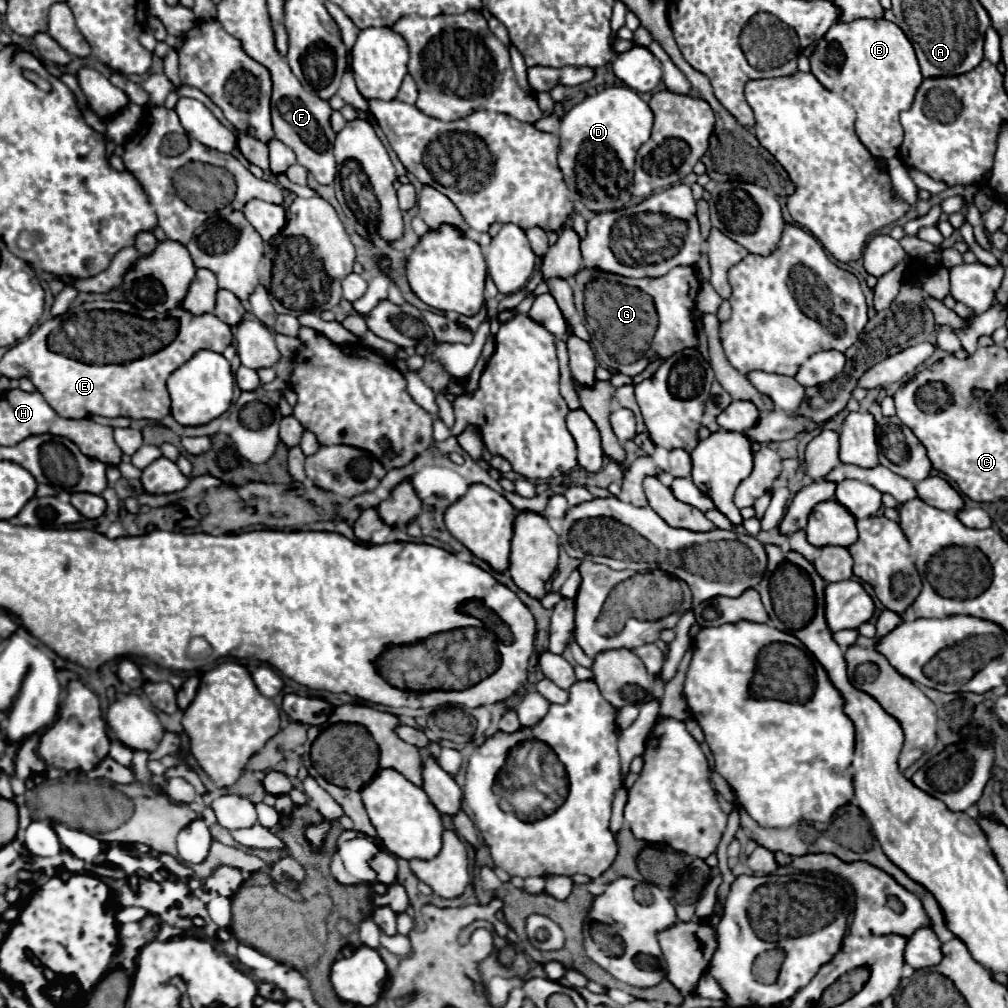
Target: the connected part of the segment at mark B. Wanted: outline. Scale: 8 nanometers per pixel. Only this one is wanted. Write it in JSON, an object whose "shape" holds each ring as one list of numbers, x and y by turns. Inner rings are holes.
{"shape":[[887,19,835,23,811,53,811,73,829,91,839,93,857,113,855,131,875,157,891,159,903,141,899,113,909,109,923,75,905,33]]}

